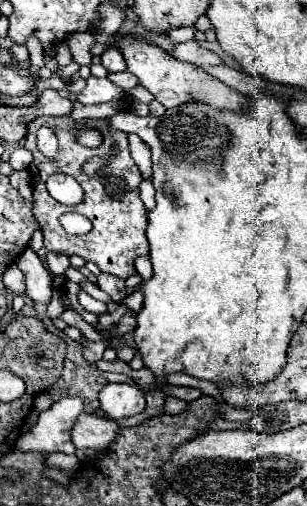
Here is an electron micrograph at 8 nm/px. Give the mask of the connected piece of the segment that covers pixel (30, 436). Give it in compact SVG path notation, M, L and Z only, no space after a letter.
M63 396L49 410L39 414L33 430L27 430L17 440L21 452L63 452L75 454L71 442L71 426L75 418L83 412L83 400L73 396Z

